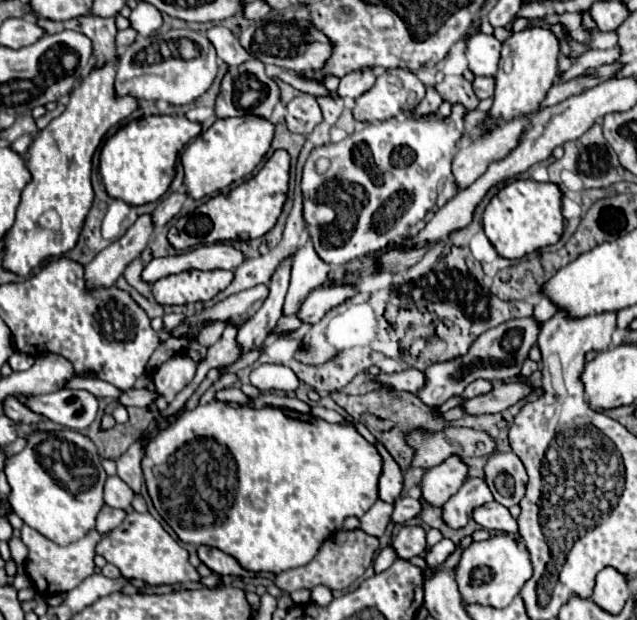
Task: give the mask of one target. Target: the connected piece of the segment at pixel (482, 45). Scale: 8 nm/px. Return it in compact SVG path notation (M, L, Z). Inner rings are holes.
M477 33L467 41L465 57L469 61L469 69L473 71L473 75L495 77L499 55L501 55L501 43L493 35Z

